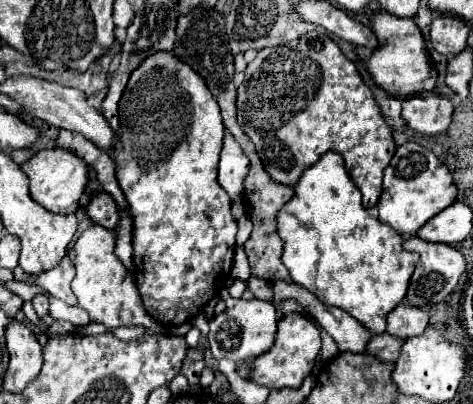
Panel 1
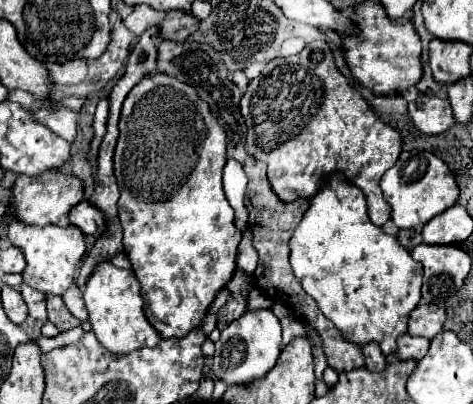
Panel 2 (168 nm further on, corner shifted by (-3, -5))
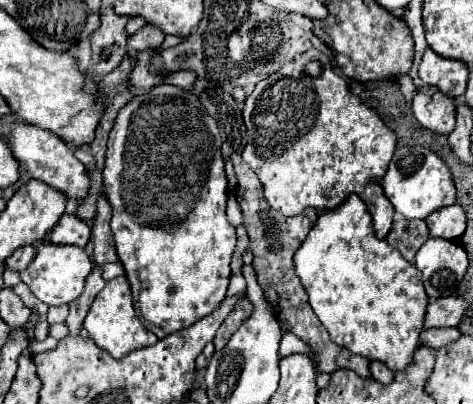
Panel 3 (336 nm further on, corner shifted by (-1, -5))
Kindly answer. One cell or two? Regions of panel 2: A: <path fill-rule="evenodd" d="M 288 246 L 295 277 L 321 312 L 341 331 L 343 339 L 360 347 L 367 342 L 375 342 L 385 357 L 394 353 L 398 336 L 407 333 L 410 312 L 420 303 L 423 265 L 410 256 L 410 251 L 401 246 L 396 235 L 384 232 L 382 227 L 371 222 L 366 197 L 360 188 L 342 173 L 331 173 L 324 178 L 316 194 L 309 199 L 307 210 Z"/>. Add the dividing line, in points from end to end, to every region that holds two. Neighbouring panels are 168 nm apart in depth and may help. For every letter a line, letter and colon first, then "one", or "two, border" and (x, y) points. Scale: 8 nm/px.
A: one

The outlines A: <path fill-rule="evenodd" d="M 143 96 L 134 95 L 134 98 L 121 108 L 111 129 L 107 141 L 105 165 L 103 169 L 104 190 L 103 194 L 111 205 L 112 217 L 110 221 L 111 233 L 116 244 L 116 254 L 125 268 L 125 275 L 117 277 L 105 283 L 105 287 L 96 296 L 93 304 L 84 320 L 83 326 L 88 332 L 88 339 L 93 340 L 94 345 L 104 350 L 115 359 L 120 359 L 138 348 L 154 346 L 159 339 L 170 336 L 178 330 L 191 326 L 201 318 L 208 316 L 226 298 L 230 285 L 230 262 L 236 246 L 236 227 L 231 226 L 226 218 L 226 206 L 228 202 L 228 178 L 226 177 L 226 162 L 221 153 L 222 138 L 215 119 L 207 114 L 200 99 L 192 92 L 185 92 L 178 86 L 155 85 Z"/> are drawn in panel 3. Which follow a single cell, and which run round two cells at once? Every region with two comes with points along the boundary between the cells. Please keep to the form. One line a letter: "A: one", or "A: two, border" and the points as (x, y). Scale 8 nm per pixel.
A: two, border (123, 275), (128, 282), (131, 300), (137, 316), (159, 338)

